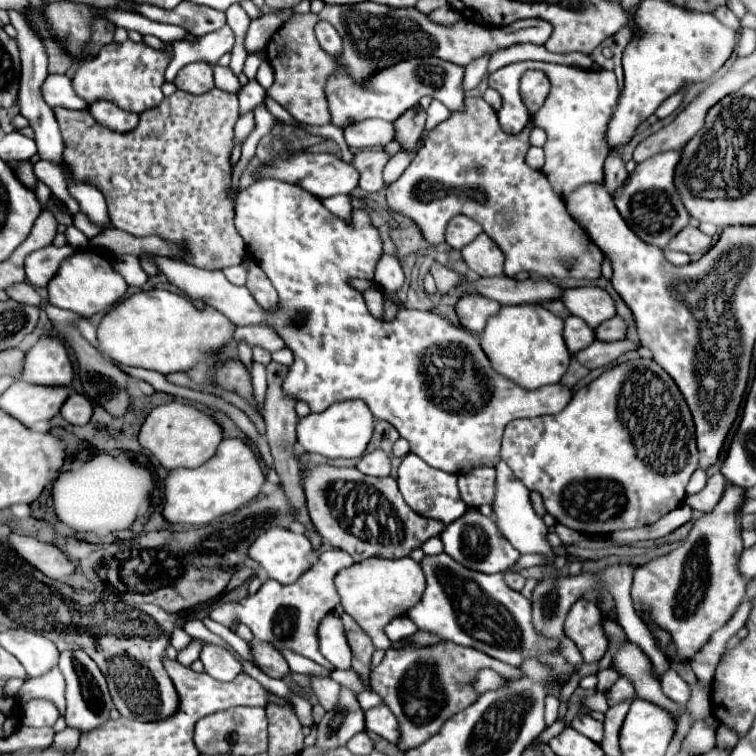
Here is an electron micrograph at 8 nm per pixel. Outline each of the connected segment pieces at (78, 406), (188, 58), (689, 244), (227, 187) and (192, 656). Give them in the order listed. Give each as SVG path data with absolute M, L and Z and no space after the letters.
M73 393L61 407L61 415L65 421L69 421L71 425L85 425L89 423L91 415L93 415L93 403L81 395L81 393Z
M229 25L211 31L203 37L195 37L195 41L175 41L173 43L173 61L165 71L165 81L173 82L177 71L189 63L217 63L221 55L229 53L235 43L233 31Z
M687 225L683 231L679 231L669 243L671 251L681 251L687 255L705 253L709 247L711 247L711 237L701 233L699 227L693 227L693 225Z
M211 89L205 95L175 91L157 107L143 111L139 125L129 133L109 131L93 119L89 111L55 109L55 117L63 135L65 155L77 181L93 183L101 189L109 203L111 223L135 237L159 235L185 247L185 263L203 269L225 269L239 265L245 257L245 243L233 225L235 207L231 199L231 151L233 127L239 117L239 101L235 93Z
M193 639L189 647L185 647L183 651L179 651L177 659L181 659L183 665L191 665L195 659L199 659L199 653L201 653L201 647L205 645L207 641L201 641L201 639Z

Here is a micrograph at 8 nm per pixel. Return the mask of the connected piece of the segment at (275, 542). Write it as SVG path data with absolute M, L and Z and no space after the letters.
M281 527L265 531L249 549L249 557L283 585L297 581L311 567L311 553L313 547L305 535Z

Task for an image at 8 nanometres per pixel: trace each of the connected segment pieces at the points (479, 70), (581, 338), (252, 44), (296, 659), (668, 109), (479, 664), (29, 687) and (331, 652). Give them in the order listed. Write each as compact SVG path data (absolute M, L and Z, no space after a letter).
M489 55L469 63L469 67L465 67L465 77L463 77L463 91L469 91L469 89L475 89L479 85L479 81L483 79L485 75L485 69L487 69L487 63L489 63Z
M573 315L565 319L565 343L571 355L589 347L593 341L595 341L595 329L589 327L583 319L573 317Z
M285 9L277 15L263 15L259 19L253 19L249 25L249 31L245 35L245 51L247 53L255 53L259 49L265 49L269 43L269 37L279 29L281 23L285 23L287 19L291 19L293 11Z
M281 651L281 655L285 657L285 661L289 663L289 667L291 667L291 671L295 671L295 673L319 673L319 675L327 675L329 677L329 671L327 669L321 669L317 663L313 663L313 661L309 661L309 659L305 659L305 657L301 657L301 655L297 655L297 653L293 653L293 651Z
M677 91L677 95L671 95L669 99L665 99L665 101L661 103L661 107L655 111L655 115L657 115L659 119L665 119L667 115L671 115L671 113L675 113L675 111L679 109L681 101L683 101L683 91Z
M441 641L429 647L387 649L385 659L371 673L371 689L383 697L383 701L399 721L399 747L409 751L411 747L425 743L425 739L433 737L447 719L451 719L457 711L469 707L477 699L477 693L471 685L473 677L483 667L491 667L507 679L523 677L522 671L516 667L505 665L477 649L455 645L449 641Z
M53 667L45 675L29 679L29 683L25 683L21 687L21 691L17 693L17 697L19 697L21 703L25 703L25 701L29 701L33 697L49 699L63 713L65 711L65 679L63 679L61 671L57 667Z
M329 613L321 621L317 637L319 637L319 651L329 663L333 663L335 669L351 667L351 649L343 631L343 623L335 613Z

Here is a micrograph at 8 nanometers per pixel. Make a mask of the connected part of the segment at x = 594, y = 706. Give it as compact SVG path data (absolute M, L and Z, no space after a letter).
M596 692L594 695L586 697L582 702L582 706L586 710L601 713L605 713L609 709L605 694L601 692Z

